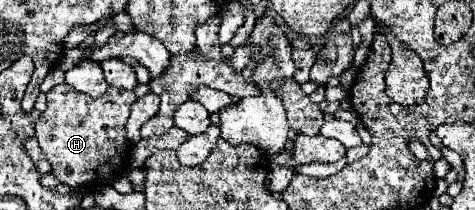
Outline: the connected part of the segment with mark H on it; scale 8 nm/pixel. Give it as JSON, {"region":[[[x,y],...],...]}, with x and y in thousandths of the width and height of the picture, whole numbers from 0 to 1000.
{"region":[[[137,395],[99,443],[99,519],[74,586],[74,652],[107,786],[107,824],[133,881],[200,919],[221,881],[234,881],[251,824],[272,795],[276,681],[263,643],[263,586],[284,471],[288,452],[280,433],[242,414],[225,414],[217,462],[196,471]]]}

